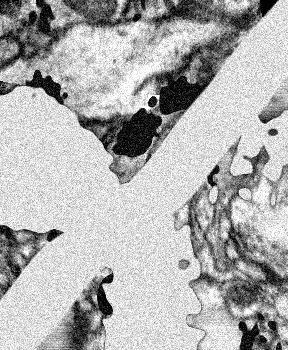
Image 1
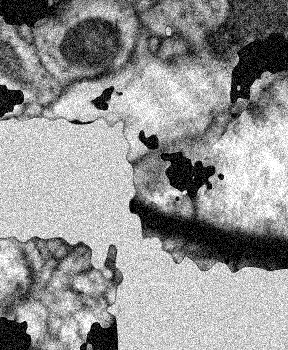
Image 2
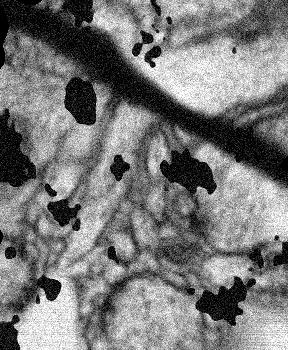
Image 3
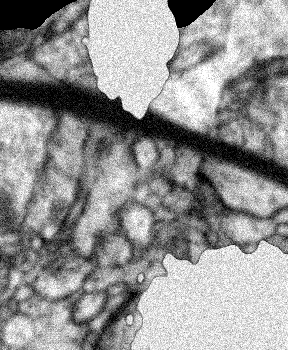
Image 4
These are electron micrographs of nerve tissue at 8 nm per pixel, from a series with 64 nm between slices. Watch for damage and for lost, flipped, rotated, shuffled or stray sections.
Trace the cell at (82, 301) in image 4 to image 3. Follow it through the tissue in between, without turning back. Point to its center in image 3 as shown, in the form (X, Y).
(94, 288)

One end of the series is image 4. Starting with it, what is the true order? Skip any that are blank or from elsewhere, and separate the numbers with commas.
4, 3, 2, 1

